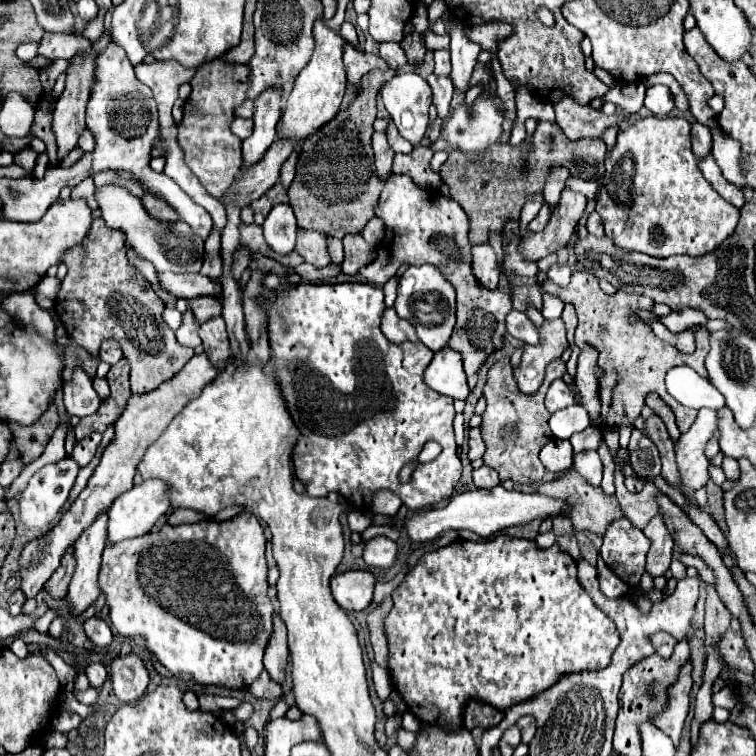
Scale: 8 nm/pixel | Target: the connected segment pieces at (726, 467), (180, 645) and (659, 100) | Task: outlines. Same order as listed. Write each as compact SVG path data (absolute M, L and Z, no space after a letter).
M724 456L724 462L722 462L722 470L724 470L724 474L726 474L726 478L728 478L728 480L736 480L736 478L740 476L740 470L738 470L738 462L736 462L736 460L732 460L732 458L728 458L728 456Z
M238 514L230 520L224 522L194 522L194 524L180 524L180 526L162 526L160 532L154 534L146 534L140 538L130 538L130 540L122 540L114 546L106 546L106 552L102 554L102 568L100 568L100 588L106 592L106 604L110 608L110 618L112 624L116 628L116 632L124 638L134 638L134 636L142 636L146 640L148 650L162 662L162 666L166 670L170 670L174 676L180 674L190 674L192 680L196 684L204 684L204 686L222 686L228 690L244 690L250 688L250 684L262 674L264 666L262 666L262 656L266 650L266 644L270 642L272 630L274 630L274 614L276 614L276 602L268 596L268 566L266 566L266 538L264 538L264 530L260 526L260 522L252 516L252 514Z
M650 86L646 90L646 98L644 98L644 106L658 118L668 116L674 110L674 100L672 100L672 92L666 86Z

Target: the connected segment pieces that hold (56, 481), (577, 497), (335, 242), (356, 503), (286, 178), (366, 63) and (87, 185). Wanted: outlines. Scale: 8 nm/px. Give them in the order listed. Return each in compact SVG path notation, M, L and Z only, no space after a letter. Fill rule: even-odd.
M64 458L54 464L46 464L40 468L28 482L28 488L20 496L20 520L26 528L48 528L56 514L62 510L64 502L68 500L70 488L76 480L78 464L72 458Z
M570 468L562 478L540 484L536 492L550 496L550 498L556 498L556 500L564 500L566 502L566 516L572 520L574 530L590 530L590 532L596 532L596 534L604 534L606 526L614 518L622 516L622 510L618 506L616 496L606 496L602 492L602 488L590 486L582 476L578 476L578 472L574 472L574 468Z
M328 238L328 254L332 258L332 264L342 264L342 240L338 238Z
M298 284L292 290L282 290L274 300L264 304L268 312L268 330L272 344L274 372L284 392L286 404L302 438L294 446L294 472L306 482L310 496L326 496L328 492L342 494L358 512L370 512L372 498L380 490L390 490L412 512L438 504L450 498L462 474L462 464L456 452L452 430L454 406L452 398L442 396L424 382L424 370L432 362L434 352L424 344L402 342L390 344L380 330L384 292L372 284ZM434 440L442 446L436 460L428 464L416 462L422 446ZM416 462L408 482L400 482L404 464Z
M296 142L296 150L294 150L294 154L292 154L292 156L286 160L286 164L282 166L282 172L280 172L280 184L282 184L284 188L288 188L290 182L292 182L292 178L294 178L294 166L296 166L298 148L300 148L300 142Z
M346 44L344 48L344 64L346 64L346 72L348 72L348 82L352 82L354 86L358 86L360 78L370 72L370 70L381 69L387 70L389 67L374 54L366 54L360 52L356 48L352 48L350 44Z
M87 177L80 184L73 188L70 198L84 198L87 201L88 206L90 206L92 210L96 210L98 209L98 204L95 200L94 192L95 186L93 179L91 177Z

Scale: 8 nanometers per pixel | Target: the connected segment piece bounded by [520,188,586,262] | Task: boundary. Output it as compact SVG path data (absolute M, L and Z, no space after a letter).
M566 188L562 192L560 204L552 210L552 218L546 224L546 228L540 234L528 234L528 238L522 240L520 244L520 252L528 260L536 262L548 256L550 252L564 248L574 234L574 226L584 214L584 208L586 208L586 196Z

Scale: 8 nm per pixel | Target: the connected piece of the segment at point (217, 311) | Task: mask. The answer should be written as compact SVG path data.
M202 296L202 298L194 298L188 302L188 306L192 308L198 324L214 318L214 316L220 316L222 314L222 302L214 296Z

